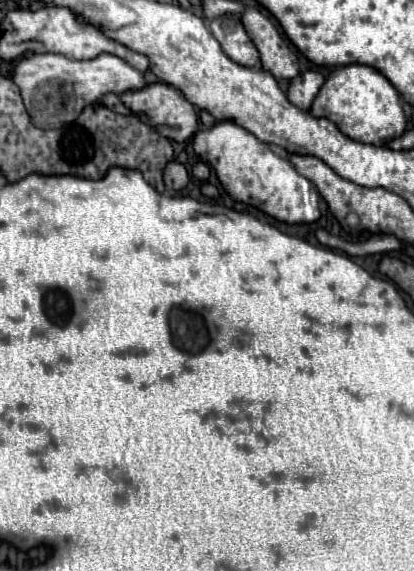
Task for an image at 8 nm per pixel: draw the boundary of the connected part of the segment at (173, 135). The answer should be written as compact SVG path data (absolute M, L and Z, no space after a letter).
M153 83L141 91L127 91L121 95L121 101L135 117L139 117L141 121L147 121L147 125L155 127L157 133L163 133L163 137L171 141L177 141L177 143L187 141L197 131L197 113L193 105L171 85Z

